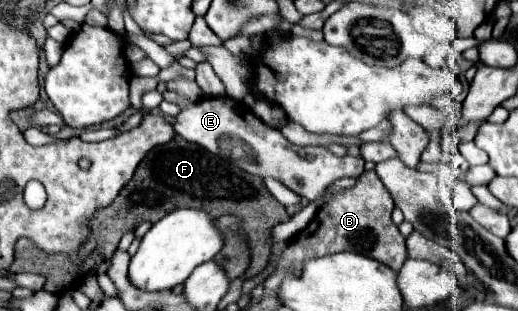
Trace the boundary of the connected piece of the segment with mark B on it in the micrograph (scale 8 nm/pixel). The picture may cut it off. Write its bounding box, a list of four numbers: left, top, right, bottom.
[278,170,406,272]

